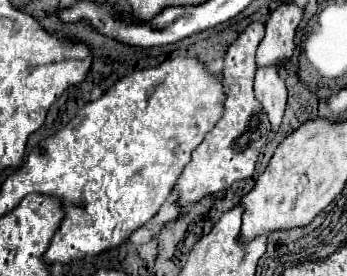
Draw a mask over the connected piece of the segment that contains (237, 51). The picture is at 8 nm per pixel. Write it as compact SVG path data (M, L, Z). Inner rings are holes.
M252 22L236 42L230 44L224 56L224 70L222 70L222 82L226 88L226 100L224 100L224 116L218 120L218 124L204 136L204 140L194 148L192 160L186 164L182 176L178 178L174 190L176 190L176 204L182 208L192 206L194 202L200 202L208 194L222 192L230 188L238 180L246 180L254 174L256 160L260 156L262 146L268 142L270 136L270 122L264 116L262 106L254 98L252 82L254 82L254 56L260 40L264 38L264 26L260 22Z

